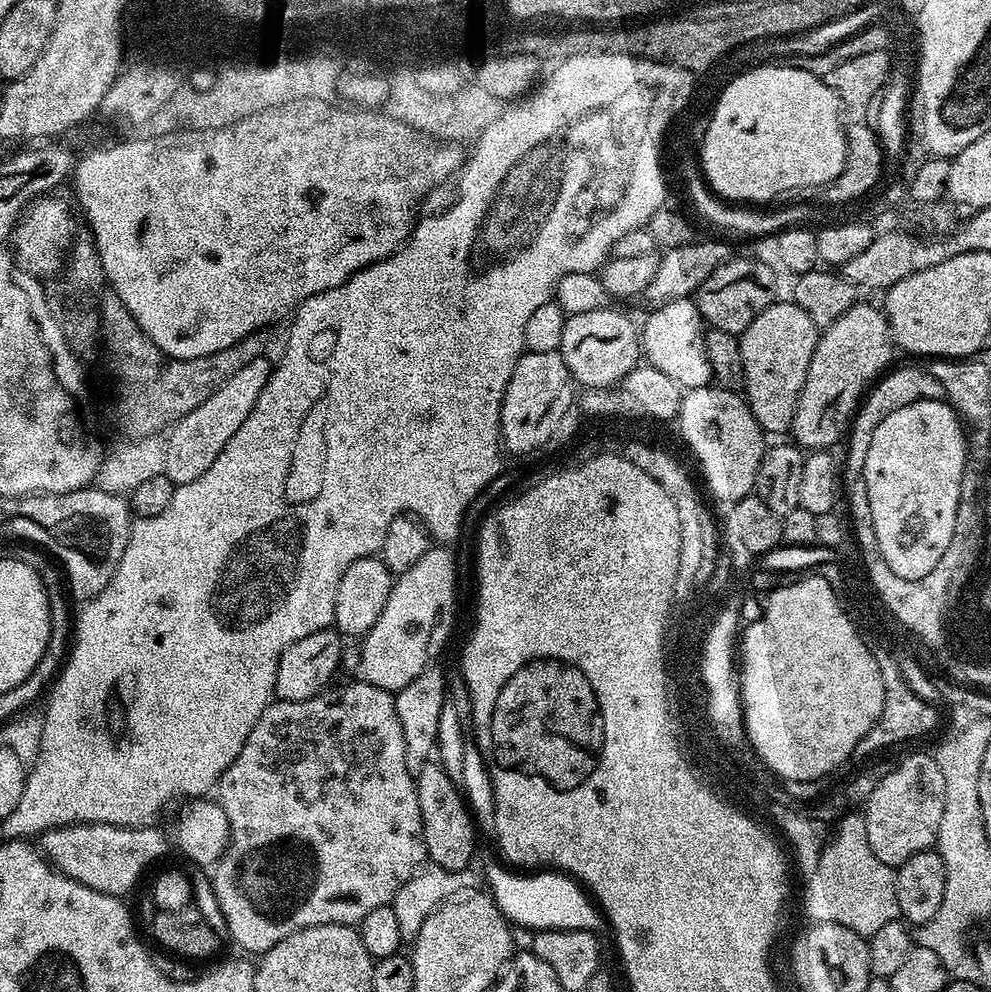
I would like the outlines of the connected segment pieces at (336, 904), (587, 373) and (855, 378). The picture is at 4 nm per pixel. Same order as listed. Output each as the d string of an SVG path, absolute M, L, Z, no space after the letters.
M357 678L353 684L344 684L341 688L335 688L333 687L331 690L325 691L319 696L311 696L309 700L299 700L298 702L273 699L268 708L262 710L262 718L258 718L258 722L254 722L254 730L250 730L250 738L246 738L246 746L242 746L238 758L234 758L234 762L230 762L230 766L220 776L218 785L220 796L218 795L218 802L226 814L226 822L228 823L228 849L220 855L220 859L216 861L214 867L211 869L211 872L213 871L212 892L216 895L216 904L220 907L221 914L224 915L224 924L228 927L228 932L232 935L233 942L238 947L245 948L248 952L256 952L255 954L268 952L275 944L282 942L282 938L290 938L290 934L294 934L303 928L309 928L310 926L322 926L323 924L359 925L360 920L366 918L366 914L370 914L370 910L378 910L378 906L391 904L395 892L415 875L421 865L425 863L428 854L424 835L422 834L422 814L418 810L418 794L416 793L414 772L406 762L406 742L402 738L402 722L398 722L395 695L382 690L378 686L369 684L363 678Z
M615 307L586 310L582 314L571 314L564 321L562 342L558 351L570 370L573 381L587 388L609 388L616 386L623 376L631 377L642 360L642 336L632 325L632 320L624 312L615 312Z
M857 302L850 310L846 310L846 314L823 329L816 341L816 349L810 358L810 370L806 370L806 382L796 403L796 413L790 429L791 439L804 450L828 450L833 447L831 444L839 442L840 435L842 440L849 431L852 418L856 415L856 409L870 382L875 381L893 363L892 352L894 353L892 329L888 317L877 305L875 308L872 304Z

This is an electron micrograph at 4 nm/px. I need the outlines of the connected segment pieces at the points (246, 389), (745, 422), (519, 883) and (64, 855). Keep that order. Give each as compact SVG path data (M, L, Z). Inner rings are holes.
M268 356L254 358L254 362L249 362L247 366L242 366L238 374L231 376L218 390L206 398L197 409L186 414L167 429L169 441L167 443L166 466L163 475L172 481L173 485L179 486L189 484L206 470L210 470L214 458L222 454L226 442L238 434L238 426L250 418L250 410L254 410L254 402L258 402L258 394L266 386L274 367L273 361Z
M719 386L687 389L680 397L679 424L689 450L696 455L704 471L709 490L718 499L735 502L755 489L758 466L766 447L766 433L739 391Z
M490 860L485 864L484 870L482 869L482 874L489 895L509 923L533 930L582 929L591 933L598 932L604 926L599 907L575 879L558 872L523 874L504 868L501 869L496 861Z
M66 824L63 828L51 828L48 832L43 833L39 837L38 847L45 856L48 857L48 863L52 867L57 868L62 874L66 874L70 878L74 878L78 882L82 882L82 886L90 886L90 890L98 890L102 894L110 894L121 898L127 897L127 892L135 886L140 880L140 875L151 866L155 860L160 860L168 852L168 844L170 848L170 840L164 837L164 832L160 826L145 826L143 828L119 828L117 824Z

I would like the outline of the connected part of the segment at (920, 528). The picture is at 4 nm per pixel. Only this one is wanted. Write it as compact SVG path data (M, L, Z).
M944 398L910 402L910 406L886 414L878 430L874 430L862 479L869 494L878 546L886 566L899 578L925 578L941 561L953 537L968 460L965 425Z

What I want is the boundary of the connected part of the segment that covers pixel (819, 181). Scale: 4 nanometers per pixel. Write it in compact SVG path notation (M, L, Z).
M768 62L758 68L750 68L734 76L729 84L715 97L714 107L708 117L707 127L703 129L704 145L698 148L698 160L702 165L704 179L715 195L728 202L752 202L748 200L772 200L783 192L796 192L799 188L811 190L829 184L844 169L846 162L846 142L844 141L844 125L840 110L840 100L832 87L825 84L821 77L810 74L806 70L789 68L780 62Z

